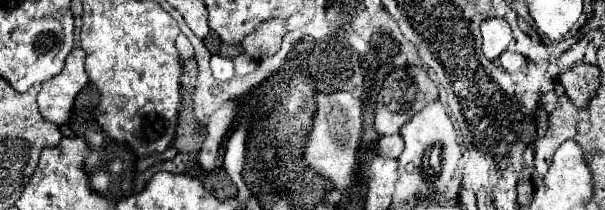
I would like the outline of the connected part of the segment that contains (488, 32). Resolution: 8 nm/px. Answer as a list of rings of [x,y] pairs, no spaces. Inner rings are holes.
[[[491,17],[481,23],[481,35],[483,35],[483,55],[487,59],[497,59],[511,41],[511,29],[505,19]]]

